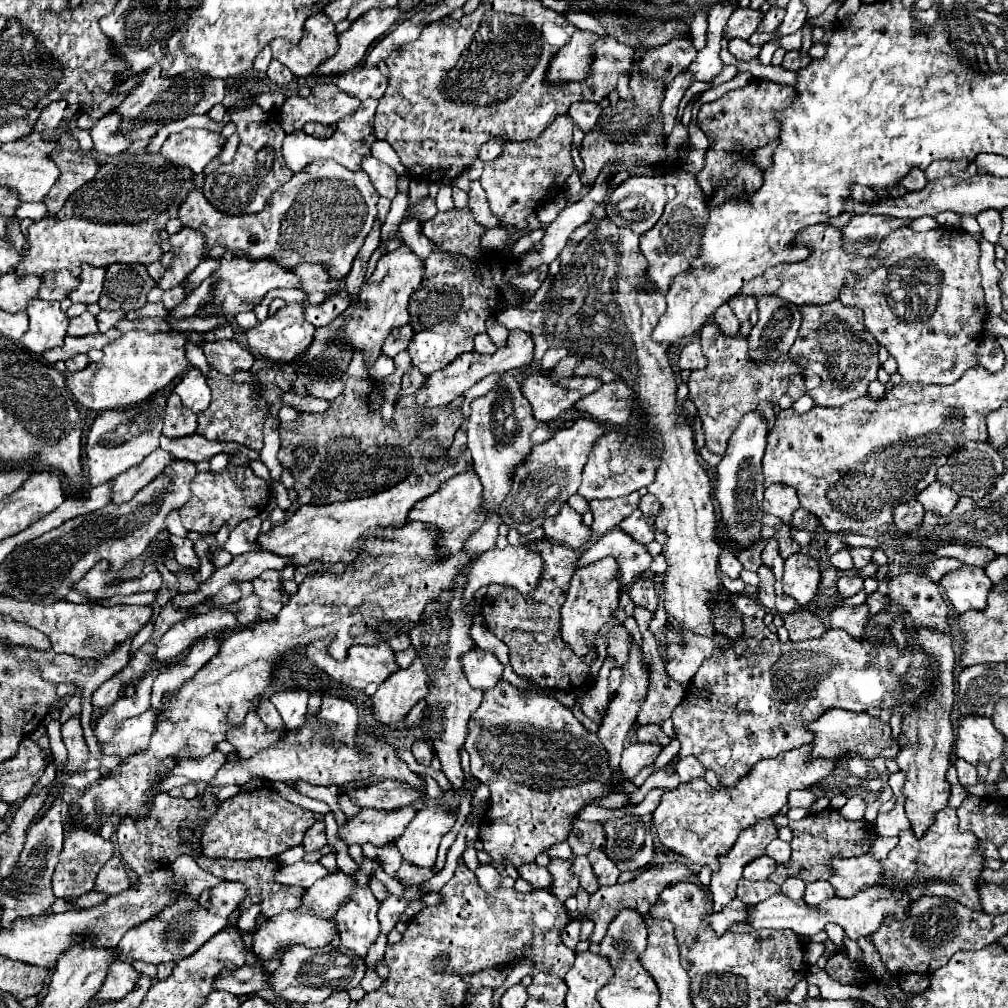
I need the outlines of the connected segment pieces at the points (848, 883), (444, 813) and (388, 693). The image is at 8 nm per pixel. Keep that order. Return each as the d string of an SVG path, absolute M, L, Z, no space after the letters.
M879 836L867 854L853 856L853 858L841 858L833 856L829 860L829 866L833 870L829 884L837 890L837 896L849 898L855 896L861 888L879 884L881 880L881 866L879 862L887 858L887 854L897 846L899 838L885 838Z
M443 804L425 806L407 824L403 836L395 842L405 860L417 866L433 866L437 860L437 848L443 838L457 822L455 810Z
M421 658L405 670L393 672L373 694L375 716L381 724L395 724L429 692L429 674Z

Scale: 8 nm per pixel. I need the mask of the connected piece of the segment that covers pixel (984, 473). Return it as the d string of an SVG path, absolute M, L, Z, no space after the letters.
M967 442L963 448L953 452L947 460L945 466L939 468L937 480L951 490L955 490L961 498L971 498L971 500L981 500L981 496L989 494L993 484L997 482L997 476L1005 474L1005 464L999 454L999 450L991 448L987 442Z

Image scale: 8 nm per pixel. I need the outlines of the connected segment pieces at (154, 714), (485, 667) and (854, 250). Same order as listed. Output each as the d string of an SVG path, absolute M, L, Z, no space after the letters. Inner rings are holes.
M145 710L143 714L125 720L121 728L117 730L117 736L109 740L109 744L101 744L103 754L117 754L117 756L131 756L135 752L141 752L149 746L151 734L155 732L159 722L159 712L157 710Z
M473 648L471 652L467 652L465 656L461 656L463 662L463 670L467 674L467 680L473 688L481 688L487 690L491 686L495 686L501 680L503 674L503 664L495 658L495 654L481 650L481 648ZM479 672L483 676L479 676ZM481 678L481 680L479 680Z
M879 214L853 216L849 224L841 228L843 248L845 252L851 252L855 256L865 256L865 258L873 256L883 236L903 224L905 224L903 220L893 218L893 216L879 216Z

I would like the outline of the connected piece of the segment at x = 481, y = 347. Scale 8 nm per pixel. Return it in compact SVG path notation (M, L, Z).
M477 334L475 336L475 348L473 350L479 352L479 354L489 354L489 352L495 352L497 346L489 340L487 334Z

